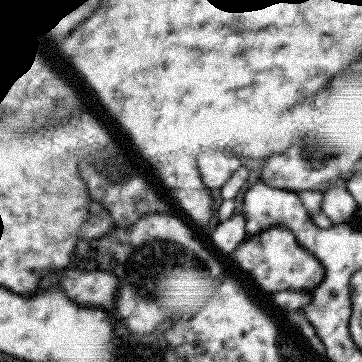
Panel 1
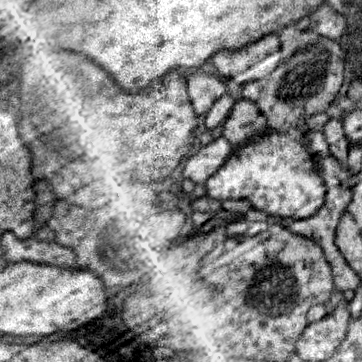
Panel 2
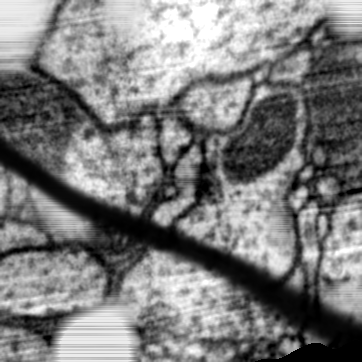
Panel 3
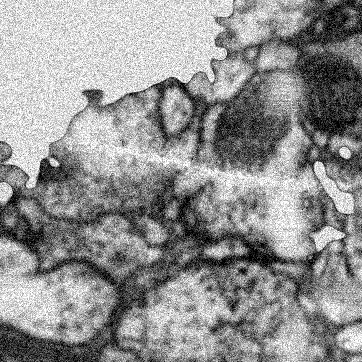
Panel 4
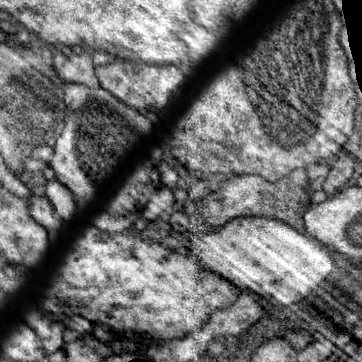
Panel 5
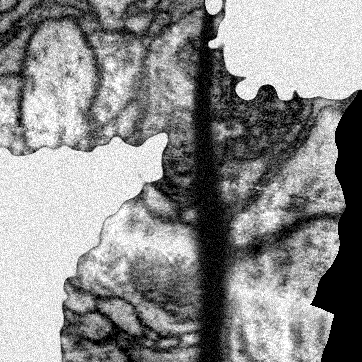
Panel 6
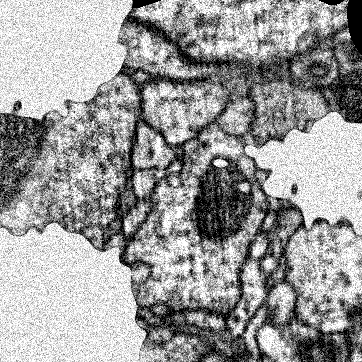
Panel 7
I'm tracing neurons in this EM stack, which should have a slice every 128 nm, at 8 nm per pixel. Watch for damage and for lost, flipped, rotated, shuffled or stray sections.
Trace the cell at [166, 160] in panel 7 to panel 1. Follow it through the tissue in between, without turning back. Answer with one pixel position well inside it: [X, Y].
[215, 168]

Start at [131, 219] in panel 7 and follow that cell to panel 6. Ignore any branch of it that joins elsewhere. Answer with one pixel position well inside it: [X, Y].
[157, 201]

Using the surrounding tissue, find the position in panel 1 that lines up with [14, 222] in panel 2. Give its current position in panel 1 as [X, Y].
[41, 238]

